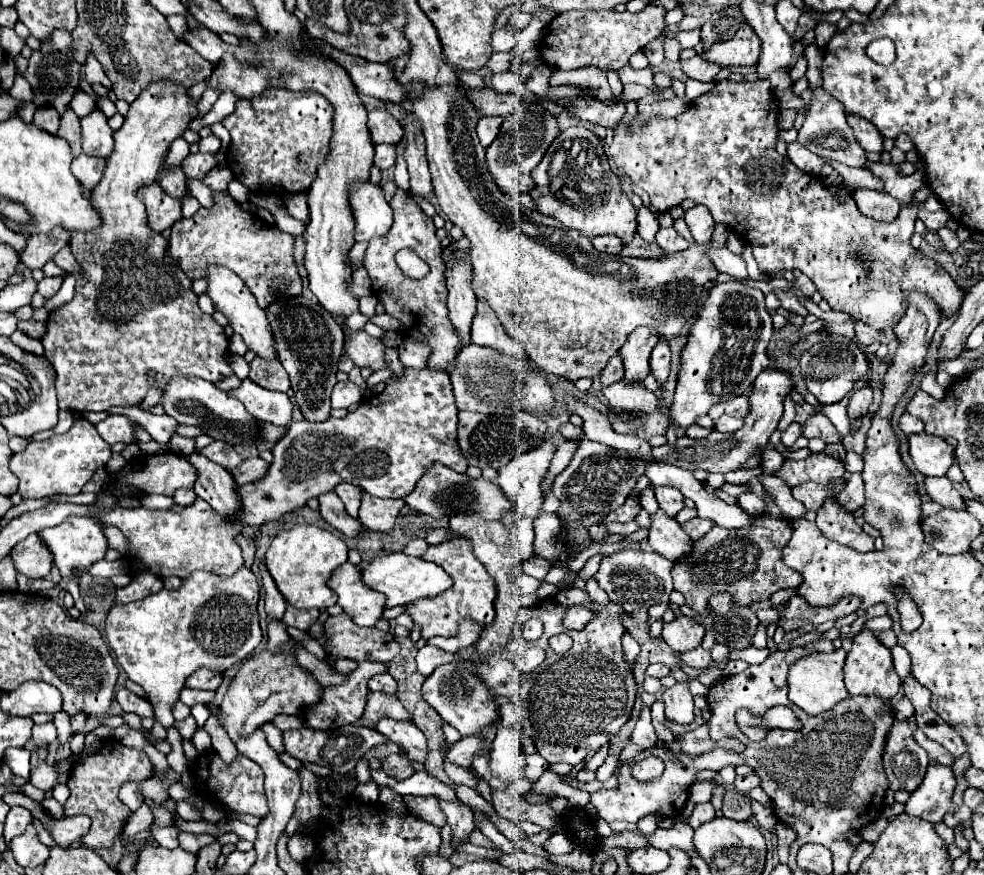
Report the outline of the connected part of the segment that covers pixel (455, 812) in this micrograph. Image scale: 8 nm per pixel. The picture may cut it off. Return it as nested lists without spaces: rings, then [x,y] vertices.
[[[439,799],[439,805],[443,809],[443,813],[447,815],[447,823],[453,829],[453,841],[461,843],[469,837],[469,833],[475,829],[473,827],[473,809],[463,803],[463,801],[445,801]]]

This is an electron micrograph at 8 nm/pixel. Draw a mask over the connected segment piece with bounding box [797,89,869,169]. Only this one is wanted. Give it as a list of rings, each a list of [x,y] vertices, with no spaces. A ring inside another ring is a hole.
[[[823,89],[813,91],[813,99],[811,99],[811,105],[809,105],[809,113],[807,113],[807,117],[805,117],[803,127],[799,129],[797,141],[799,141],[801,145],[805,145],[807,149],[811,149],[813,153],[817,153],[819,157],[829,157],[829,159],[835,159],[835,161],[845,163],[845,165],[849,165],[849,167],[867,169],[867,163],[869,163],[867,153],[865,153],[865,149],[855,141],[855,135],[853,135],[851,125],[847,123],[843,105],[839,105],[839,101],[835,101],[833,97],[829,97]]]

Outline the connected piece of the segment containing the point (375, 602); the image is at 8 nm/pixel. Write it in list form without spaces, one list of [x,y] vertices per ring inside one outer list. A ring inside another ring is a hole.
[[[345,563],[329,579],[329,587],[339,595],[339,605],[359,627],[373,627],[383,613],[383,595],[367,589],[359,581],[359,567]]]

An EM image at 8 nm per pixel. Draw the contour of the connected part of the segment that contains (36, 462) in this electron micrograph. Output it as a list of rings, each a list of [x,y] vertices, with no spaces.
[[[79,417],[67,433],[45,441],[31,441],[25,451],[15,453],[11,457],[11,471],[19,477],[19,493],[23,499],[39,499],[55,493],[77,495],[91,475],[107,465],[109,457],[111,447],[99,437],[95,425]]]

